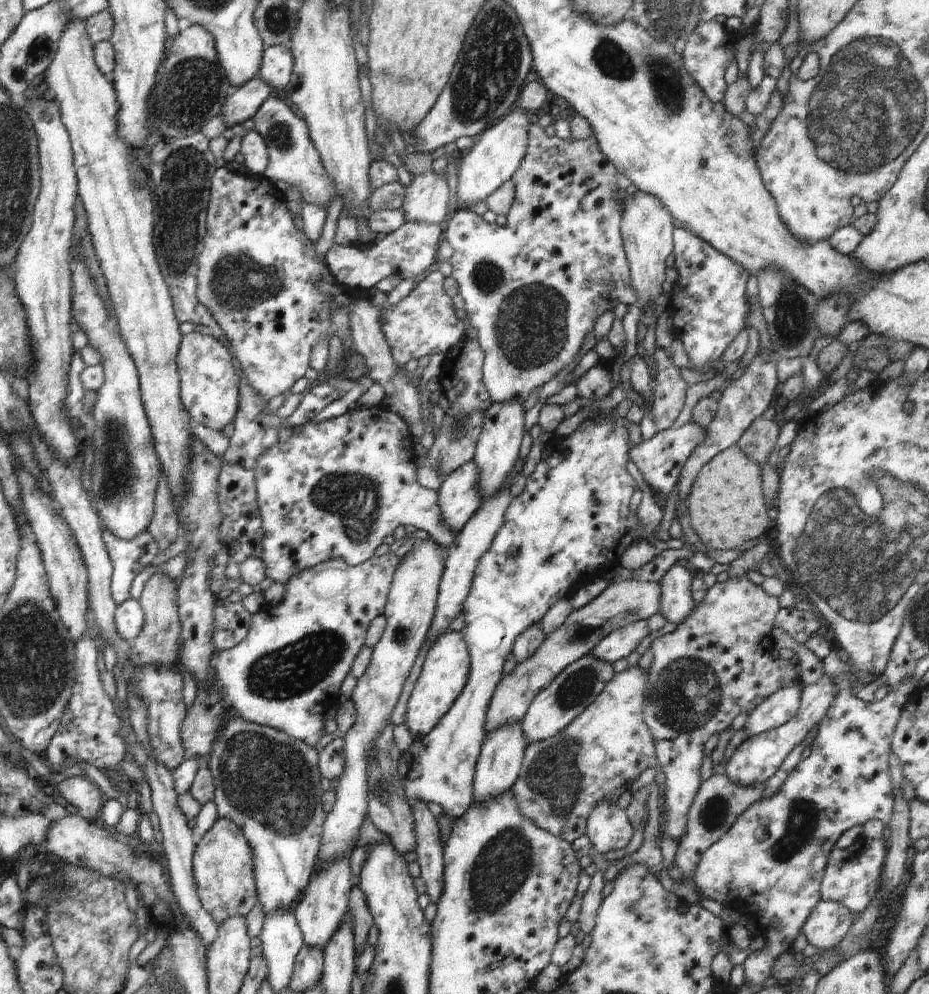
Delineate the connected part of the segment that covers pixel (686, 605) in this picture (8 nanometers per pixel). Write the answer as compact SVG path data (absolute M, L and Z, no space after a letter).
M674 563L657 582L659 586L659 610L668 622L680 624L694 608L690 568Z

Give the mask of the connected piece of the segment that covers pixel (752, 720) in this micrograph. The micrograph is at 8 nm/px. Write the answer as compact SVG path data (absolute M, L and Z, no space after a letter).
M800 681L778 689L748 715L748 722L742 729L746 729L751 737L786 724L799 709L801 689Z

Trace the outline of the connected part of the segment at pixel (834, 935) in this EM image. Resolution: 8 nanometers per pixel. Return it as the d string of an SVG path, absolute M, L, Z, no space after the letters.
M822 901L814 907L803 924L808 944L820 950L836 947L853 926L854 913L843 904Z

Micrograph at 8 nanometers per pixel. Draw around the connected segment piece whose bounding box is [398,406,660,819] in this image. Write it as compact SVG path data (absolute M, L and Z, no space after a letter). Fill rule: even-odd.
M596 406L568 438L553 437L547 442L542 450L540 463L527 478L524 491L512 499L494 542L478 561L472 586L461 612L466 626L460 634L470 657L468 681L438 724L427 735L416 737L410 748L401 752L398 772L409 802L412 799L420 799L426 804L436 802L442 807L443 815L450 815L450 819L457 819L466 812L467 806L473 802L475 768L485 741L489 702L502 678L504 662L512 655L516 637L530 625L538 623L555 602L561 598L572 600L582 585L602 578L601 574L606 566L618 566L620 556L634 541L646 540L657 546L660 544L655 537L656 528L650 540L642 538L637 528L636 512L630 510L630 498L638 489L637 483L626 469L630 460L627 444L630 423L626 418L615 416L612 412L613 410L602 412ZM588 470L602 470L603 478L586 474Z

